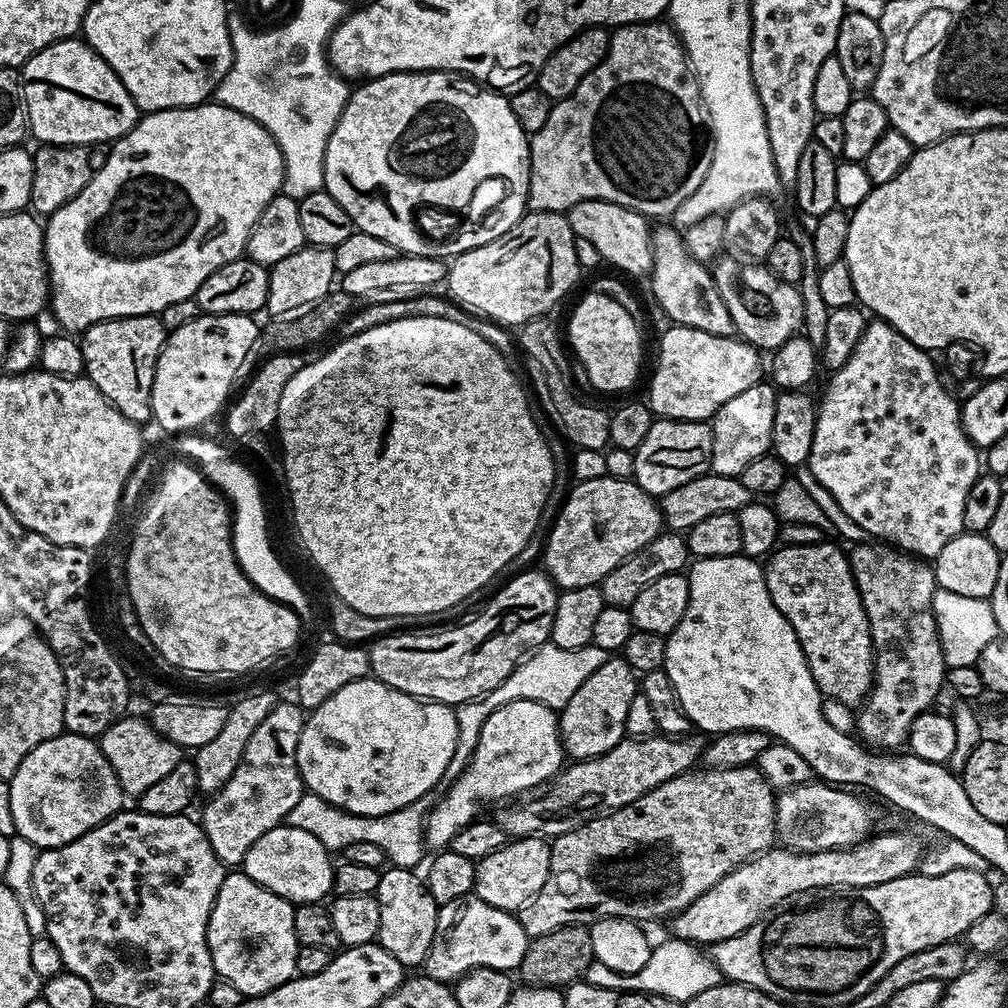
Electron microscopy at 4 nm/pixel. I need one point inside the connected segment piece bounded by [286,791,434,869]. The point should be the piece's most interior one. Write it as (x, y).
(401, 833)

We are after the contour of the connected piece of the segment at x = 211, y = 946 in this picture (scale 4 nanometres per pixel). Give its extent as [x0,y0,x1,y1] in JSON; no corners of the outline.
[208,871,298,998]

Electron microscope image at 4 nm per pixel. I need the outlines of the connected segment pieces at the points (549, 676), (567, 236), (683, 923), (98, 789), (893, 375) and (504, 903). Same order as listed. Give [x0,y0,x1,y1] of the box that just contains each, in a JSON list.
[[447,642,609,778],[446,211,582,326],[671,832,920,946],[10,734,126,850],[806,318,982,558],[474,836,552,913]]

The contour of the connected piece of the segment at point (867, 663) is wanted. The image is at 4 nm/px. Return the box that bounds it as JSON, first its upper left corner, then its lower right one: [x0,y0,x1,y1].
[763,542,874,709]

